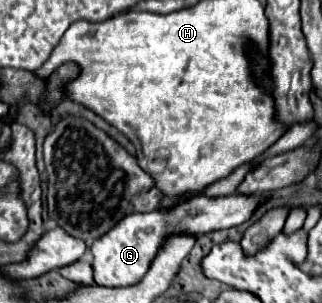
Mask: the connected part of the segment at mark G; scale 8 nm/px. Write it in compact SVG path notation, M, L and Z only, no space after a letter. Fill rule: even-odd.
M234 193L228 197L194 197L174 205L172 209L158 209L152 213L130 213L114 229L102 235L102 239L96 239L92 243L94 281L104 287L136 285L148 273L156 253L172 235L188 233L198 237L210 231L220 231L220 229L240 225L246 219L250 219L252 211L260 203L262 197L246 197Z

